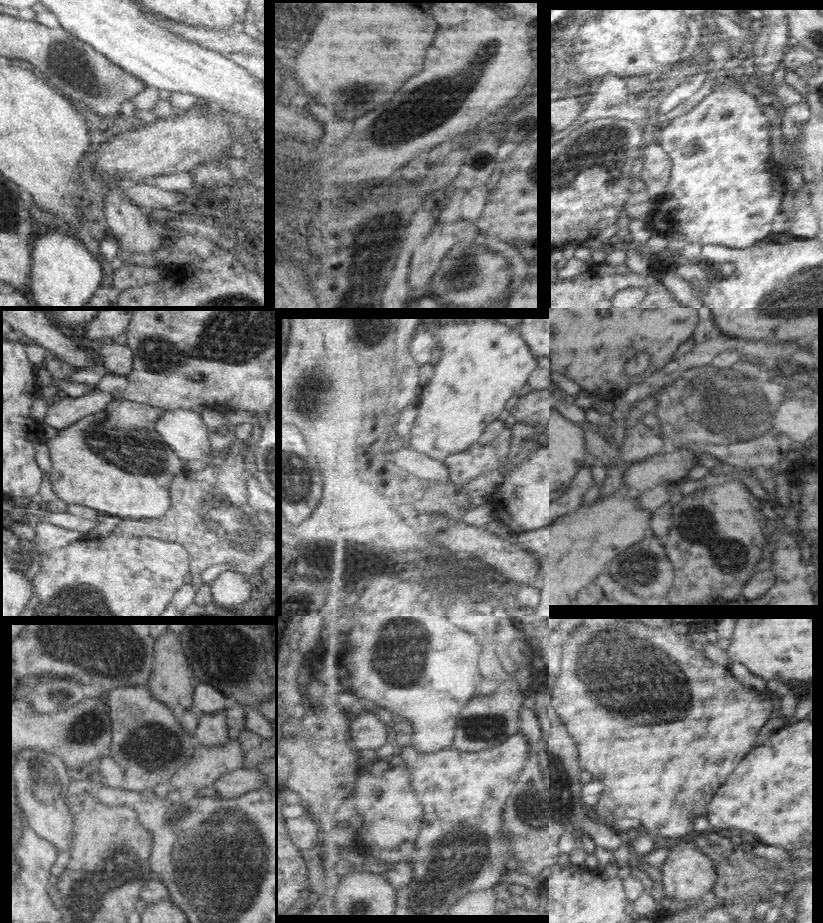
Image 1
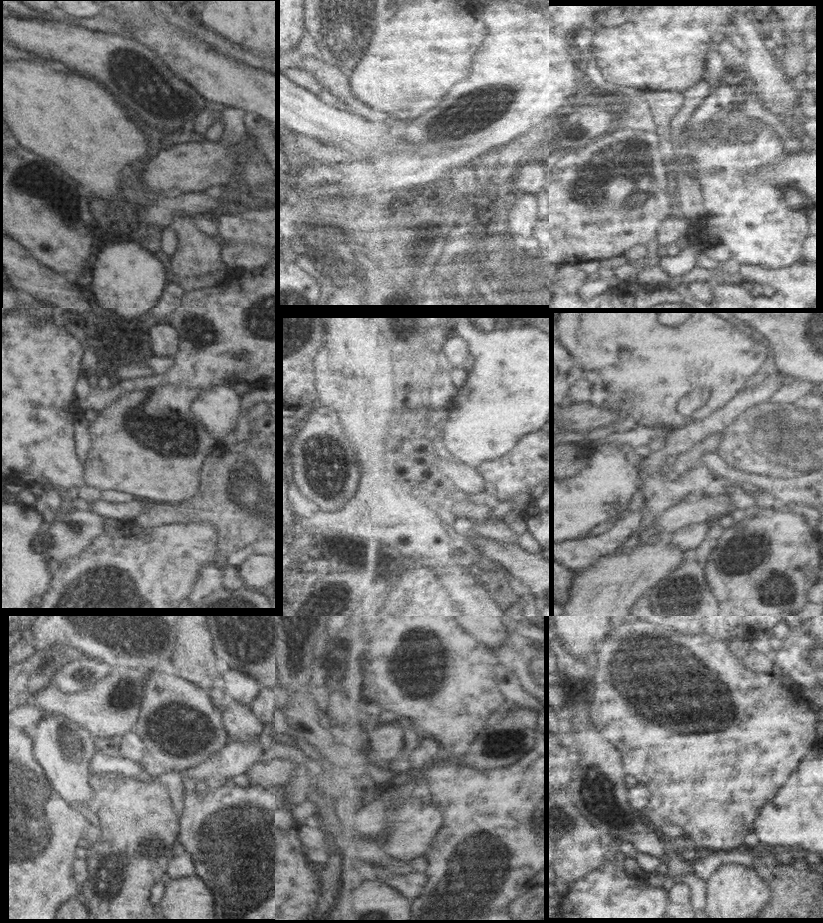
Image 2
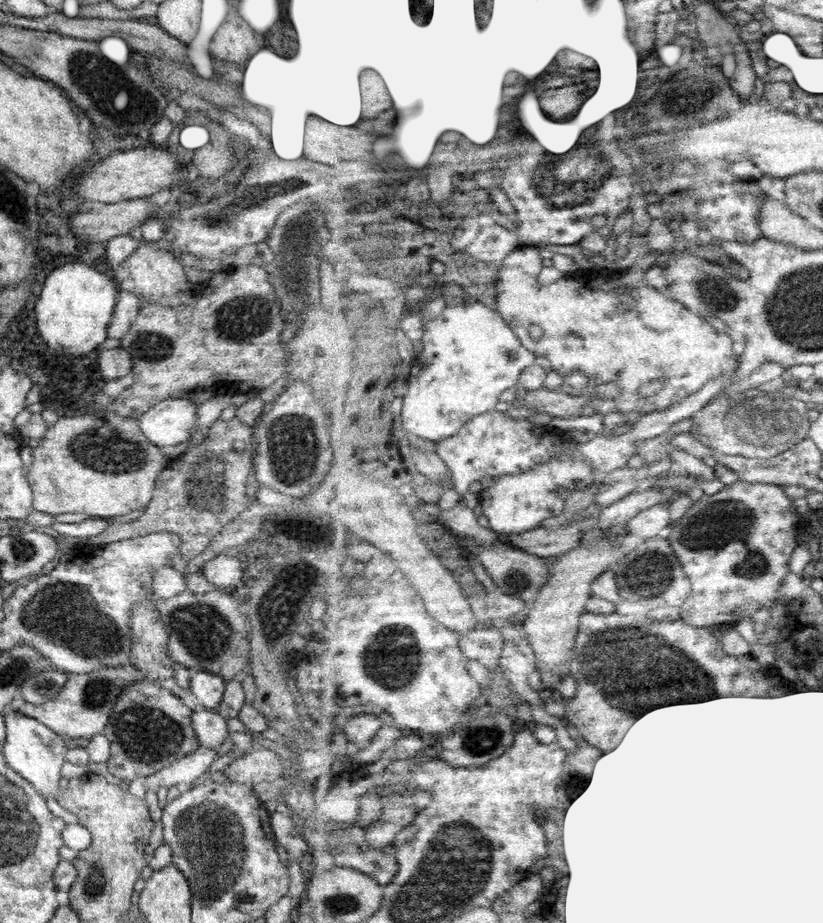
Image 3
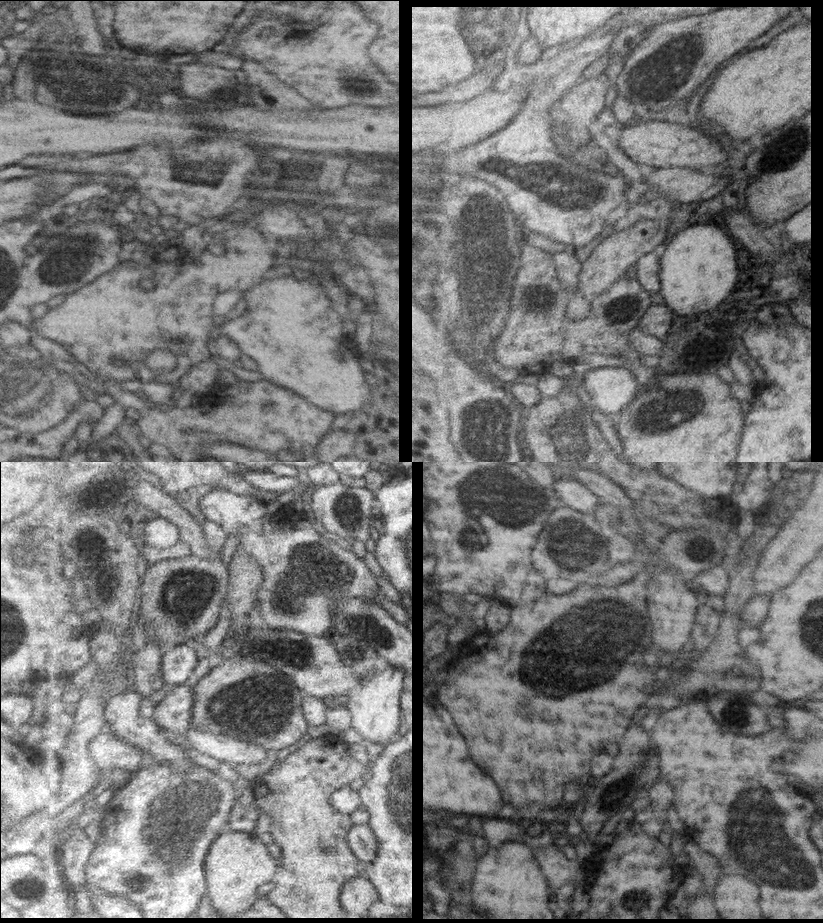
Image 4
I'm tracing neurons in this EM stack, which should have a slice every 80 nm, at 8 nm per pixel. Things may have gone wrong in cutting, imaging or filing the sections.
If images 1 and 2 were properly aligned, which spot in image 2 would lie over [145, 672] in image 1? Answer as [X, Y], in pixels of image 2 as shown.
[170, 654]

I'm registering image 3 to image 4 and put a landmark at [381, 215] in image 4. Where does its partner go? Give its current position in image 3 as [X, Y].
[395, 237]

